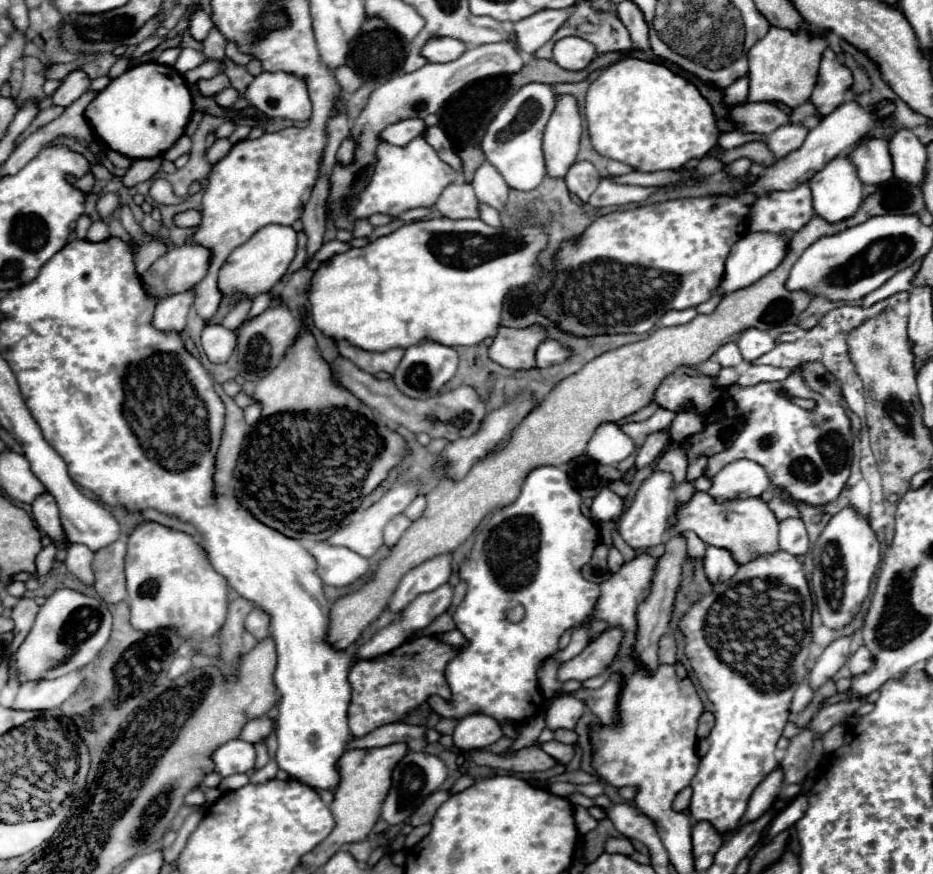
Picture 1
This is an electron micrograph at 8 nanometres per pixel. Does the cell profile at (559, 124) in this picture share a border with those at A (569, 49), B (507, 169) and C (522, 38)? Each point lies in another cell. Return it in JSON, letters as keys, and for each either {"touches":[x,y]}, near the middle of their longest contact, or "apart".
{"A":"apart","B":{"touches":[543,134]},"C":"apart"}

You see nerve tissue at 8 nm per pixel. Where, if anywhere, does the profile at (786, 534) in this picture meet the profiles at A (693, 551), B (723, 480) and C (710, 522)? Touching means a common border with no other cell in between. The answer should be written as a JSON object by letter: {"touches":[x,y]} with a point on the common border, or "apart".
{"A":"apart","B":"apart","C":{"touches":[777,536]}}

